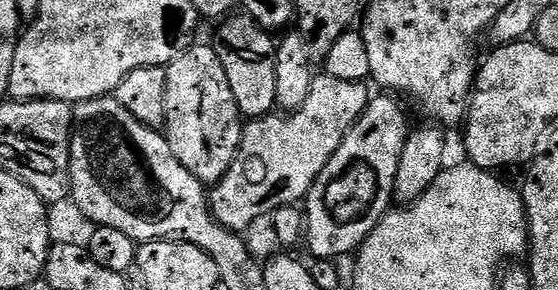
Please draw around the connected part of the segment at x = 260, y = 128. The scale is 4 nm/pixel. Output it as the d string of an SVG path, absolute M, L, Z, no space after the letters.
M322 72L314 76L311 83L311 92L303 107L292 110L284 121L281 115L270 115L250 120L241 130L241 146L223 179L218 181L211 189L211 208L214 221L223 227L234 231L245 231L252 221L260 217L268 218L279 207L284 205L297 205L304 202L309 189L319 179L323 167L339 151L339 143L355 127L355 123L363 115L363 111L369 106L371 100L370 86L363 81L348 81L347 79L335 79L330 73Z

